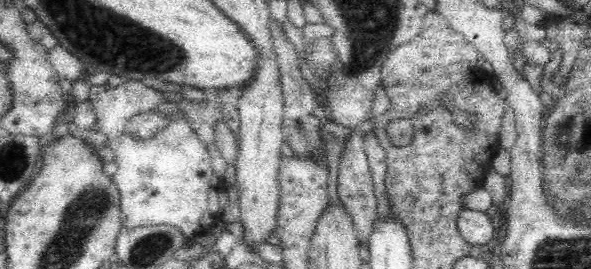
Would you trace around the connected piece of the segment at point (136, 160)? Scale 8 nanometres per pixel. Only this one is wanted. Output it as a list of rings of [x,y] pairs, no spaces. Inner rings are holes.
[[[123,79],[117,86],[91,85],[89,100],[92,102],[96,116],[97,133],[106,138],[105,145],[114,154],[114,163],[118,169],[112,175],[112,181],[119,191],[119,203],[121,203],[121,224],[125,229],[156,226],[156,224],[171,224],[181,228],[181,233],[188,241],[193,241],[198,235],[210,231],[217,222],[222,219],[223,206],[219,204],[217,194],[225,190],[223,178],[216,176],[211,168],[212,158],[207,147],[199,140],[194,128],[187,122],[186,114],[180,110],[175,101],[169,101],[159,91],[155,91],[147,81],[137,79]],[[151,111],[159,114],[169,124],[163,130],[157,132],[151,138],[133,138],[125,133],[129,119],[138,112]]]

